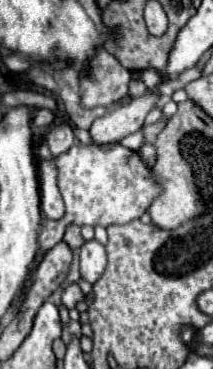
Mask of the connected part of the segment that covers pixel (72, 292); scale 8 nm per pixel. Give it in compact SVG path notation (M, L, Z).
M78 284L68 286L68 288L64 290L64 294L62 294L62 304L64 304L68 310L70 310L70 308L76 308L76 304L78 304L80 300L84 300L84 294L82 294L82 290L78 288Z

